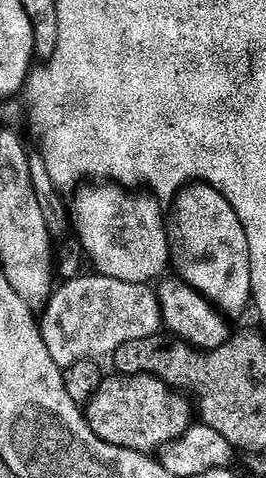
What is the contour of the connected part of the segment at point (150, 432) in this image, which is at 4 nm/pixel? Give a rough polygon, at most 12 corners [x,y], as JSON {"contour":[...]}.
{"contour":[[103,379],[86,405],[106,444],[151,455],[192,429],[183,393]]}

